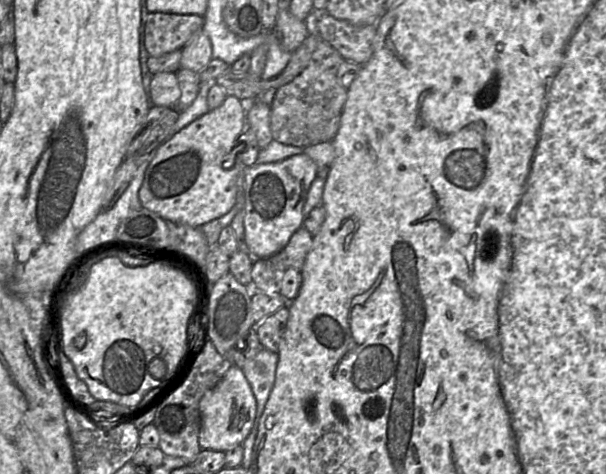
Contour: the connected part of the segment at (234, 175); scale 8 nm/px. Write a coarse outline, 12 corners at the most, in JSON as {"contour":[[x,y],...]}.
{"contour":[[226,96],[165,140],[143,208],[200,227],[228,213],[245,173],[246,104]]}

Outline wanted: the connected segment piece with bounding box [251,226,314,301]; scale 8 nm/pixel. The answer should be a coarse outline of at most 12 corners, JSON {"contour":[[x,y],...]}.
{"contour":[[300,227],[275,255],[253,261],[251,291],[292,301],[313,236]]}

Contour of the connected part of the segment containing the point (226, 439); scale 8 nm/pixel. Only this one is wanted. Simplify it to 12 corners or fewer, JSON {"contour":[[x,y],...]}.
{"contour":[[231,365],[200,399],[201,449],[242,444],[256,399]]}

